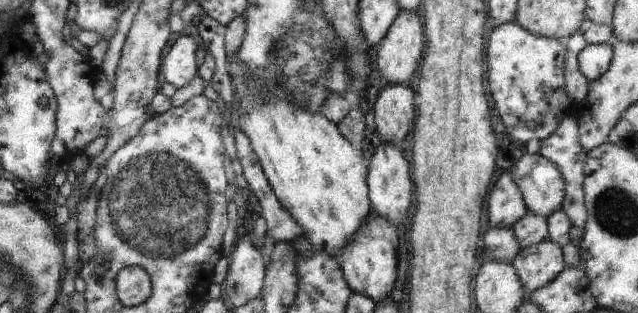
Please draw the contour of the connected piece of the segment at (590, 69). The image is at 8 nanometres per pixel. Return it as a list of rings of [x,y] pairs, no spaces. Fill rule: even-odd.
[[[594,43],[586,45],[579,52],[578,62],[580,72],[587,78],[587,82],[595,81],[602,76],[610,66],[613,57],[611,43]]]

